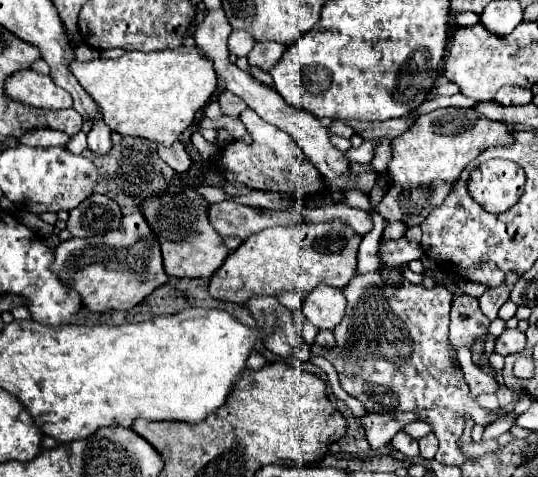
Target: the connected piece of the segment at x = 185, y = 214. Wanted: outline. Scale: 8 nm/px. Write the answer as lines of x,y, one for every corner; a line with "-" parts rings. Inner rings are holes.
182,190
176,196
156,194
156,196
142,200
140,210
146,216
150,228
160,238
164,270
168,276
210,278
226,260
230,250
222,244
222,238
210,226
206,208
208,208
208,204
198,194
186,192
186,190

